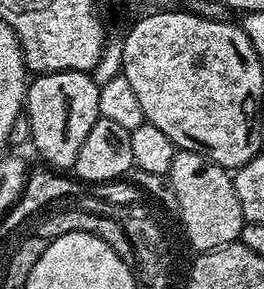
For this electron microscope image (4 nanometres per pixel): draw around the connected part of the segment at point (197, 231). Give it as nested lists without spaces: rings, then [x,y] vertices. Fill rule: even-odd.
[[[177,150],[167,178],[176,198],[175,210],[180,210],[180,223],[184,226],[183,238],[189,248],[193,247],[193,252],[217,251],[219,247],[227,247],[228,244],[239,240],[245,225],[244,214],[242,205],[238,205],[238,193],[234,193],[232,175],[225,168],[219,167],[217,163],[211,163],[209,159],[193,151]]]

